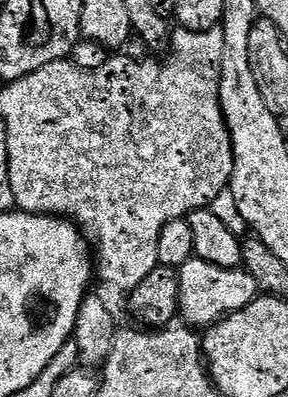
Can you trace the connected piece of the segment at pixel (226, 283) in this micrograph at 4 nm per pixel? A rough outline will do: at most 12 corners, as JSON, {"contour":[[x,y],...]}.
{"contour":[[178,266],[182,325],[196,331],[253,304],[247,268]]}

